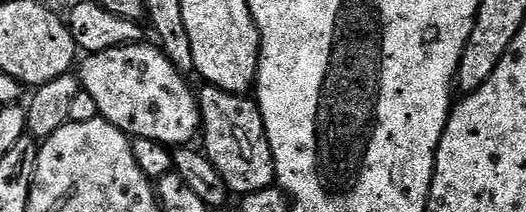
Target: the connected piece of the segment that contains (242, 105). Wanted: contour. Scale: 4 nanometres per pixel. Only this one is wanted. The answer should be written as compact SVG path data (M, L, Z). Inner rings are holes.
M205 84L202 87L197 94L197 103L201 108L203 138L205 134L203 152L211 160L215 172L223 176L227 188L237 196L274 185L277 176L275 160L256 101L243 94L223 92L218 86Z

